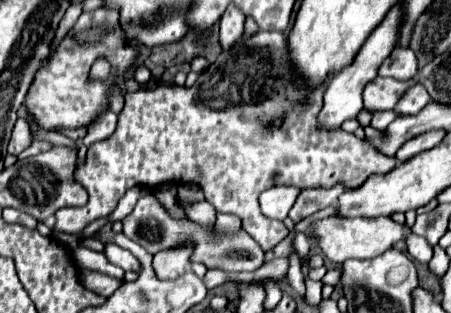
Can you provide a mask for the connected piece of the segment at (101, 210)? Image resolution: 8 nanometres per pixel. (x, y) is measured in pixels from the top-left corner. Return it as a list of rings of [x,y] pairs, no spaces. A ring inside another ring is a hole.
[[[260,30],[256,36],[246,38],[246,40],[244,40],[244,46],[238,44],[238,46],[234,46],[232,50],[222,52],[222,54],[216,58],[216,62],[210,64],[210,66],[200,74],[198,82],[196,82],[194,86],[190,86],[190,88],[178,86],[178,84],[160,84],[156,90],[128,92],[128,94],[126,94],[126,104],[124,104],[122,112],[118,114],[118,126],[116,126],[114,134],[112,134],[110,138],[106,138],[106,140],[94,142],[94,144],[88,148],[88,154],[86,154],[86,160],[82,162],[82,166],[78,166],[78,170],[74,172],[76,180],[88,190],[88,196],[90,196],[90,198],[88,198],[88,204],[79,208],[68,207],[58,210],[55,213],[56,224],[54,224],[54,228],[52,228],[52,234],[54,234],[54,236],[56,236],[56,234],[80,234],[80,232],[84,230],[84,226],[90,224],[92,220],[102,218],[102,216],[108,216],[108,214],[116,208],[116,204],[118,204],[118,200],[124,196],[124,192],[126,192],[128,188],[132,188],[132,186],[156,188],[156,186],[160,186],[160,184],[164,184],[164,182],[172,182],[172,184],[198,184],[198,186],[204,190],[206,200],[208,200],[218,212],[226,212],[226,214],[236,214],[236,216],[240,216],[244,230],[260,244],[260,248],[262,248],[264,252],[270,252],[278,242],[282,242],[282,240],[288,236],[288,230],[286,230],[286,226],[284,226],[280,220],[270,220],[270,218],[266,218],[266,216],[262,214],[260,204],[258,204],[260,192],[264,192],[264,190],[268,190],[268,188],[272,188],[272,186],[282,186],[282,184],[300,186],[300,188],[318,188],[318,186],[330,188],[330,186],[334,186],[336,182],[344,182],[346,188],[356,188],[356,186],[364,184],[364,180],[366,180],[368,176],[372,176],[372,174],[390,172],[390,170],[396,166],[396,162],[398,162],[394,156],[384,156],[382,152],[376,152],[376,148],[372,148],[372,144],[370,144],[368,140],[360,140],[360,138],[356,138],[354,134],[348,134],[348,132],[344,132],[344,130],[336,130],[336,132],[334,132],[334,130],[320,130],[316,116],[318,116],[318,112],[320,112],[320,108],[322,108],[322,94],[324,94],[324,88],[326,88],[326,84],[322,84],[322,88],[316,88],[314,94],[310,94],[310,96],[304,100],[304,104],[298,104],[298,102],[302,100],[302,94],[304,94],[304,92],[300,90],[300,84],[298,84],[296,74],[294,74],[294,70],[292,70],[292,66],[290,66],[290,60],[288,60],[286,36],[284,36],[282,32],[262,32],[262,30]],[[280,114],[288,114],[288,116],[284,118],[284,124],[282,124],[278,130],[268,130],[268,132],[266,132],[266,130],[264,130],[264,122],[270,120],[270,118],[274,118],[274,116],[280,116]]]

